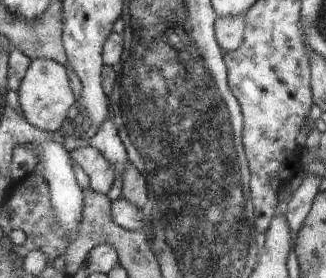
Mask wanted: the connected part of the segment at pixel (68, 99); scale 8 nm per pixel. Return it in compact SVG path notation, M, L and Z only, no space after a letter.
M45 58L34 59L30 62L26 76L18 89L18 97L20 97L18 103L28 124L44 132L61 130L67 120L70 107L76 105L65 67L52 59Z

